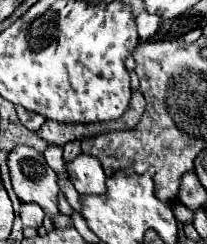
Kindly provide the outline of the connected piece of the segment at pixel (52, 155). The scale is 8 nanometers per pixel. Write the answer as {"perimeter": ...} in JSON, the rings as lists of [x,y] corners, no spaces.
{"perimeter":[[[48,146],[48,148],[46,148],[46,152],[44,152],[44,158],[46,158],[48,166],[56,170],[58,180],[68,178],[68,176],[66,176],[66,170],[64,170],[64,168],[66,168],[66,164],[64,164],[64,160],[62,160],[62,148],[58,148],[58,146]]]}

